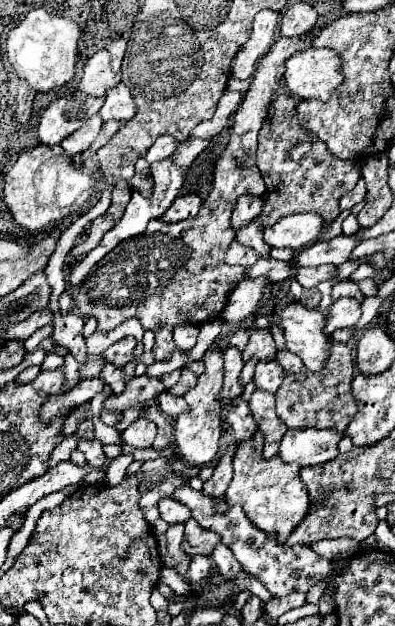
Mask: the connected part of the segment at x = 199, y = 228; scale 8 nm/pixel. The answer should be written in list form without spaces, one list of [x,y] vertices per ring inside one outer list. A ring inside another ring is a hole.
[[[316,25],[316,29],[304,37],[278,37],[258,63],[254,81],[234,115],[230,143],[214,167],[214,187],[208,199],[202,203],[200,213],[192,219],[172,225],[152,219],[142,235],[122,241],[100,263],[96,263],[94,271],[90,271],[90,275],[78,287],[74,293],[76,307],[82,315],[96,317],[100,331],[110,331],[122,321],[138,317],[144,329],[152,329],[156,333],[152,351],[156,359],[162,361],[168,359],[170,351],[174,349],[172,331],[176,325],[198,325],[220,315],[232,285],[236,285],[244,275],[244,267],[230,267],[224,263],[224,255],[234,239],[234,231],[230,229],[232,209],[238,197],[262,195],[266,191],[256,167],[260,127],[266,121],[268,105],[284,79],[286,57],[296,51],[310,49],[318,31],[320,25]]]

